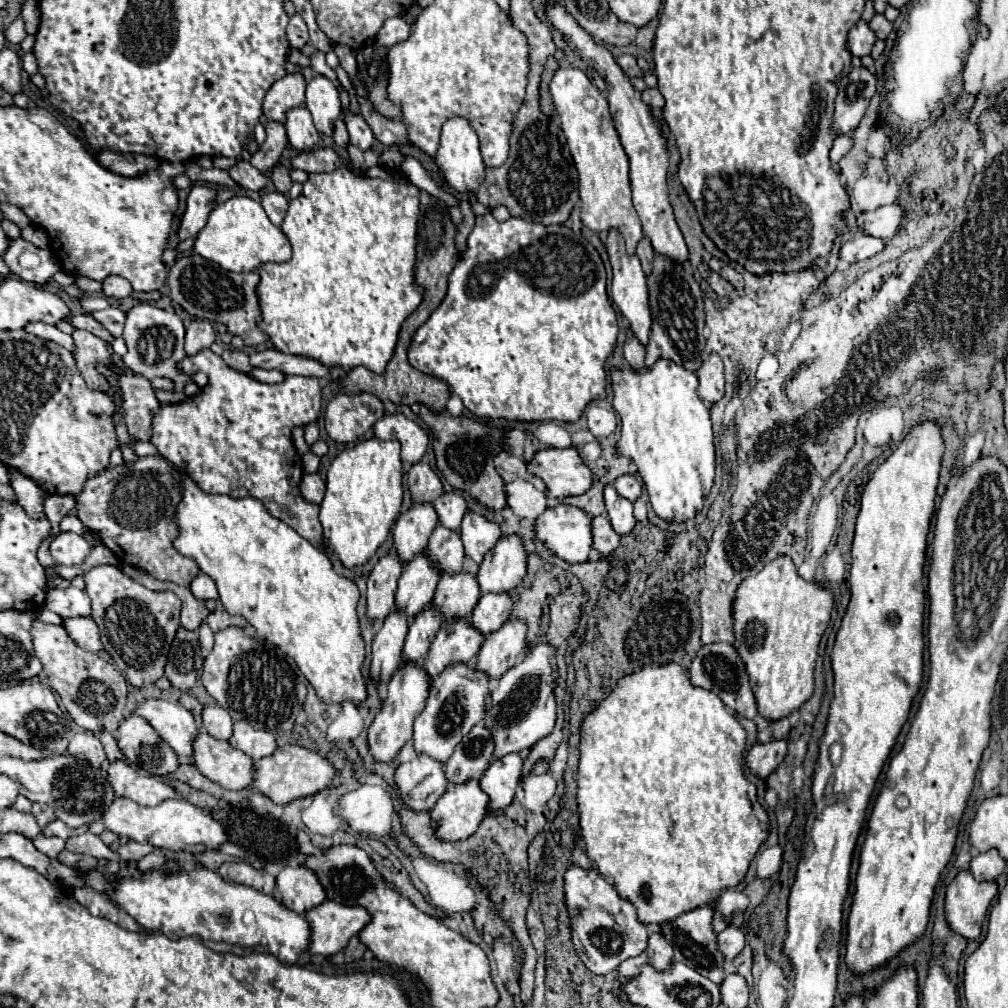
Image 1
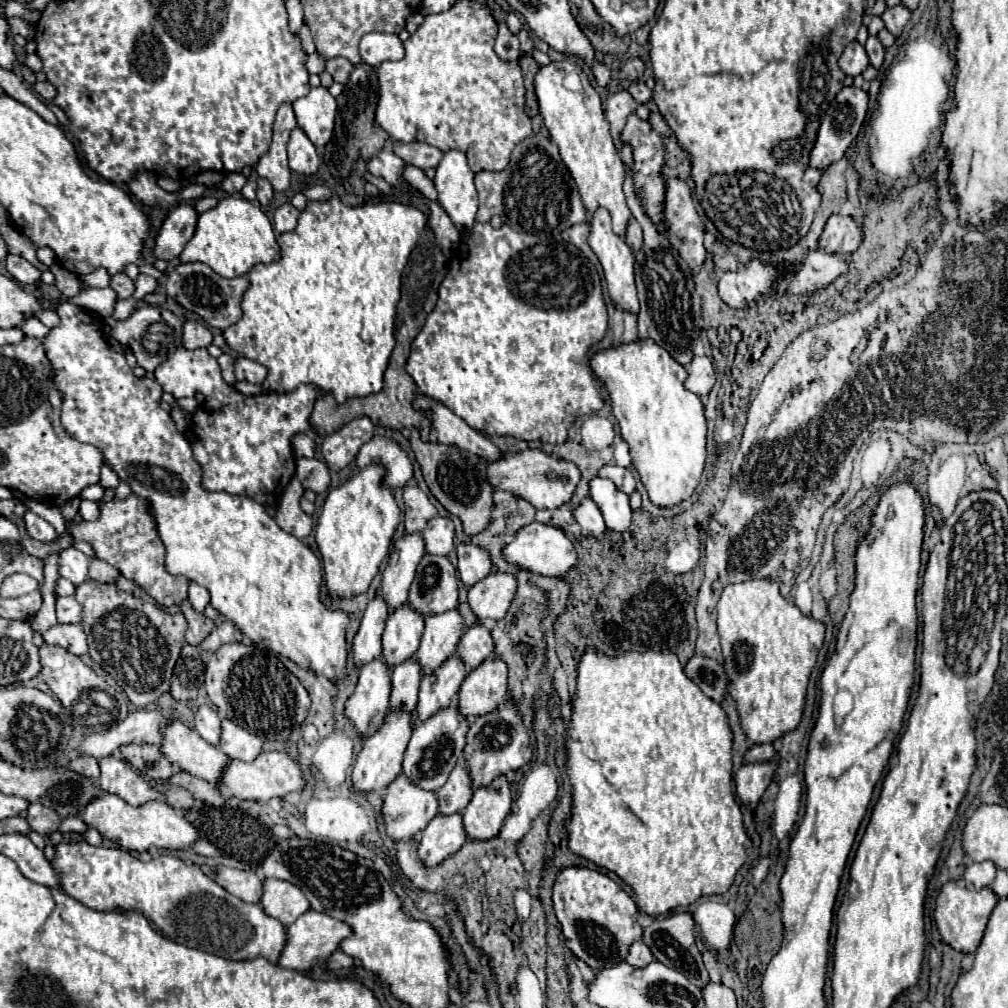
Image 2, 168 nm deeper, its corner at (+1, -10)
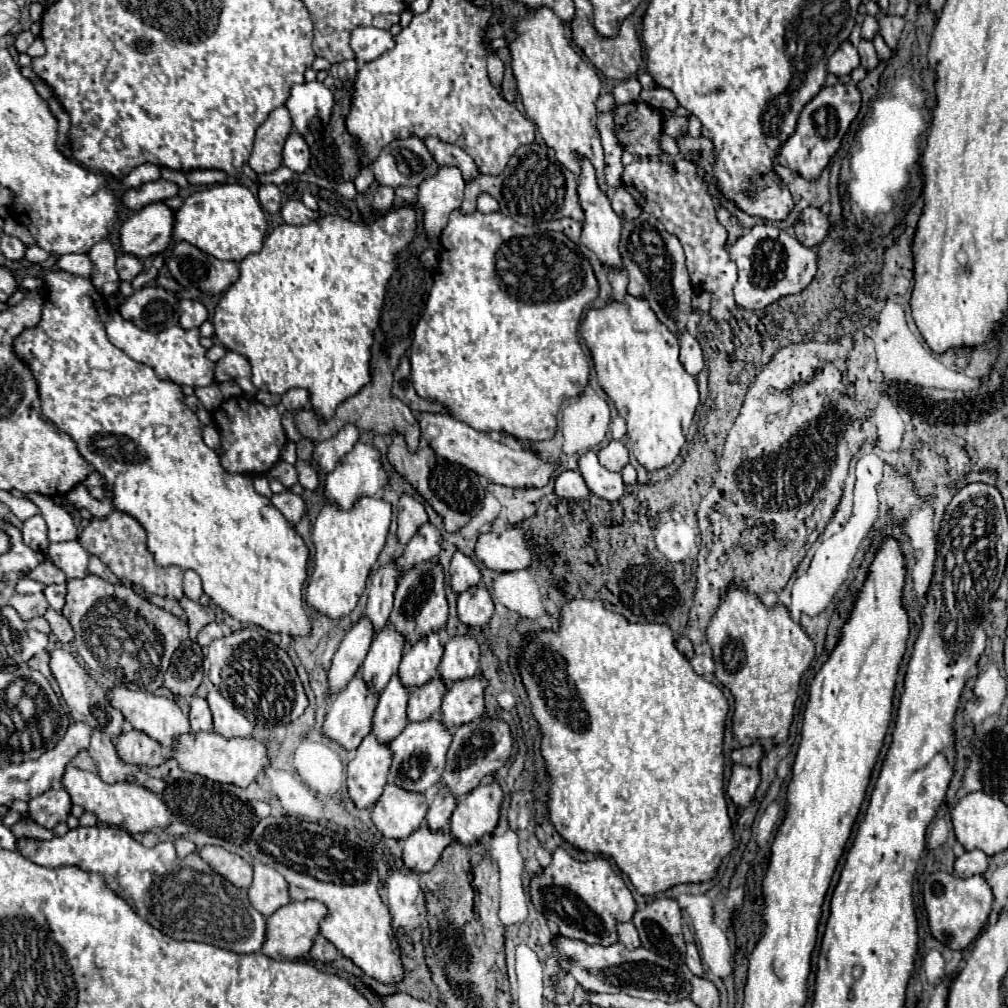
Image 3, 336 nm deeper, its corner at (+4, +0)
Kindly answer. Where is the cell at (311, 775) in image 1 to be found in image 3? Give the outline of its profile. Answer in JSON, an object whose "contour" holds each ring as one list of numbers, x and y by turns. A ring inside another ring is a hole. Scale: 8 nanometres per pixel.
{"contour":[[187,734,181,736,177,746,173,748,173,758,179,762,181,770,205,776,219,784,235,784,239,788,247,788,257,774,261,774,269,766,269,752,263,742,257,742,253,738,231,738,225,740,219,734]]}

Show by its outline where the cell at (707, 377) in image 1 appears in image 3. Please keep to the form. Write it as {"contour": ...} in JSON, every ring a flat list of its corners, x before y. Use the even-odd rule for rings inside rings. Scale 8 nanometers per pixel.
{"contour":[[681,334,679,338,679,346,681,346,681,354,679,354,679,360,683,364,683,368,691,374,691,376,697,376,703,366,705,366,705,360,703,360,703,352,701,352,701,346,699,342,689,334]]}

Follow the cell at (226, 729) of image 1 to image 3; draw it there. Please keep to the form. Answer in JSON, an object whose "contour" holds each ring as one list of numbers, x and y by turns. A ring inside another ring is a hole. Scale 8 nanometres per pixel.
{"contour":[[201,696,191,698,189,720,191,720,191,728,195,732,213,732,213,718,211,718,211,710,209,710,209,704,205,698,201,698]]}

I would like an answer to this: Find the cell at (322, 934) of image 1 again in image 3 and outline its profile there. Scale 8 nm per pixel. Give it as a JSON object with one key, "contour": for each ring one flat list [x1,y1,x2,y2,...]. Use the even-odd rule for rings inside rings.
{"contour":[[317,900,289,902,267,918,267,940,263,944,263,954,273,960,299,960,309,954,315,936,319,934,319,924,327,916,327,906]]}

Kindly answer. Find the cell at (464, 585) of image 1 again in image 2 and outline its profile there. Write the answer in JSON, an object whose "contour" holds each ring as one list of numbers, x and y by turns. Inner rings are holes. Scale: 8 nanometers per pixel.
{"contour":[[458,610,426,618,426,630,416,652,416,662,422,668,424,676,436,672,436,668,440,668,440,664,444,664,444,660,456,652,462,634,464,626]]}

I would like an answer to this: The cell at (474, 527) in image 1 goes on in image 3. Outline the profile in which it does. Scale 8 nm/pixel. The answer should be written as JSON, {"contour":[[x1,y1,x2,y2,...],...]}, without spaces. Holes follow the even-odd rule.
{"contour":[[457,550,453,554,453,560,451,560,451,568,449,568,449,582,451,582,451,588,461,594,465,592,469,586,475,586,481,582,481,570,479,566,467,556,463,554,461,550]]}

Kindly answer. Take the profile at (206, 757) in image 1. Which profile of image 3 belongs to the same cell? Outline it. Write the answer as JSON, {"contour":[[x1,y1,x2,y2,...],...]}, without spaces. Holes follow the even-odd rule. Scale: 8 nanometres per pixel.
{"contour":[[119,686,119,688,113,688,107,698,111,700,111,704,115,708,119,708,125,716,125,720,135,728,135,730,141,730,145,732,149,738,157,740,161,746,173,750,179,736,183,734,193,734,191,730,191,724,189,724,189,718,181,712,181,708,169,700,169,698,161,698,161,696,153,696,151,692,143,692,143,690,129,690,125,686]]}

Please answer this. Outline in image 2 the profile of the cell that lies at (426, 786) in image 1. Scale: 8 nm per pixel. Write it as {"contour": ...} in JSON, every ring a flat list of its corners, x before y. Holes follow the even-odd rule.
{"contour":[[400,774,386,788,382,818,386,834,394,842,416,838,416,834,420,834,436,814,438,814,436,794,414,786,404,774]]}

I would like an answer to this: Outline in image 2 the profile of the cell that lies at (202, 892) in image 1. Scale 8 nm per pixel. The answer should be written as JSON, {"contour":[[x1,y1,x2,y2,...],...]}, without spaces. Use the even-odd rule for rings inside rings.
{"contour":[[60,842,56,846,56,856,52,860,52,866,56,872,60,872,60,888,86,904,94,910,132,910,144,914,144,918,154,924,156,930,160,930,166,938,170,938,176,944,198,948,228,960,252,960,256,956,264,956,270,962,276,962,280,958,280,952,286,942,286,930,284,926,266,916,260,904,248,904,240,902,236,896,226,892,222,886,218,886,212,878,208,878,200,866,192,864,186,866,176,856,158,856,150,862,142,862,130,852,122,848,104,848,104,846,90,846,88,842]]}

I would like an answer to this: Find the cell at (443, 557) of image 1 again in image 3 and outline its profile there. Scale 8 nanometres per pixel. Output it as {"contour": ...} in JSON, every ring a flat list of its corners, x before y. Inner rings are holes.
{"contour":[[437,558,429,562,421,562,401,576,401,582,395,592,395,606,389,618,391,618,389,622,397,626,397,630,405,634,405,638,411,644,417,642,421,636,441,630,445,626,447,622,447,584,445,584,443,566]]}

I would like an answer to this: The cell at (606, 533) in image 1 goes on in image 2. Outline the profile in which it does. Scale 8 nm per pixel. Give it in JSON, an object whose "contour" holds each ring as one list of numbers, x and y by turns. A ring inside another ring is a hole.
{"contour":[[592,498,580,500,580,504,572,510,572,516,574,516,574,520,580,526,580,530,582,530,584,536,596,536,596,538,604,536,606,524,604,524,602,512,592,502]]}

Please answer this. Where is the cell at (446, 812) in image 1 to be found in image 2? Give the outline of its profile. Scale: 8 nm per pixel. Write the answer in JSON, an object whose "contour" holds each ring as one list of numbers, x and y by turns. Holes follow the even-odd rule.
{"contour":[[462,814,452,816,436,816,426,830,420,832,418,840,418,856,424,866,438,866,448,856,456,854,464,842,466,832,462,826]]}

